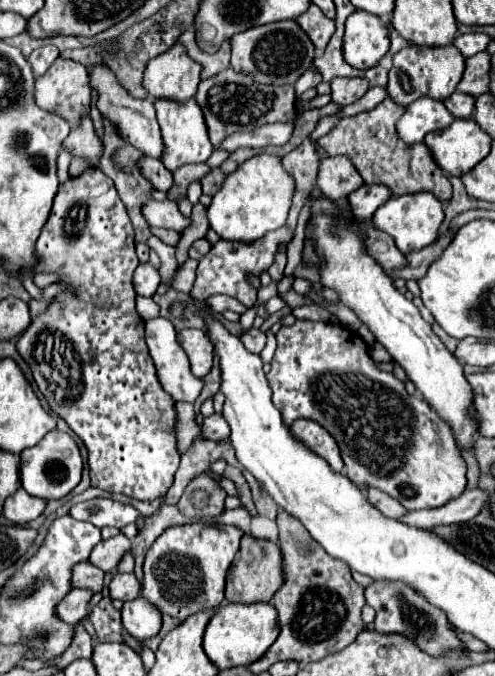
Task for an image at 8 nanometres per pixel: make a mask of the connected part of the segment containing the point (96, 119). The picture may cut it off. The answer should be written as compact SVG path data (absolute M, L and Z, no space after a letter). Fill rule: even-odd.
M91 86L91 109L90 109L90 117L94 123L94 127L96 129L96 133L100 139L103 139L104 136L104 128L102 125L102 115L96 107L96 102L98 100L97 91Z

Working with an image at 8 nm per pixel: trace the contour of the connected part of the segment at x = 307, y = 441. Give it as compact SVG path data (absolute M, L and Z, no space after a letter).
M296 419L290 427L292 435L304 443L304 447L308 447L312 453L320 455L322 459L328 461L328 465L334 469L334 471L342 471L344 469L344 463L340 459L340 451L338 451L338 445L336 441L332 439L330 433L326 433L324 427L316 425L314 421L308 421L308 419Z

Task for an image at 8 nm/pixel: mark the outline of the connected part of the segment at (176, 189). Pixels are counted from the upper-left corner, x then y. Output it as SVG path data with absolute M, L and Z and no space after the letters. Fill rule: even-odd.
M198 163L198 165L184 165L180 169L174 171L174 187L170 189L170 199L178 199L180 195L186 193L188 185L194 181L200 181L202 175L208 175L208 171L212 171L208 167L208 163Z

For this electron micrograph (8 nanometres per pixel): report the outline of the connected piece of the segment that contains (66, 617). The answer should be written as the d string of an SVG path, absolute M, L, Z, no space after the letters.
M72 589L62 601L58 601L56 605L56 615L60 615L60 619L68 625L78 623L84 615L88 615L88 601L90 601L92 593L88 589Z

